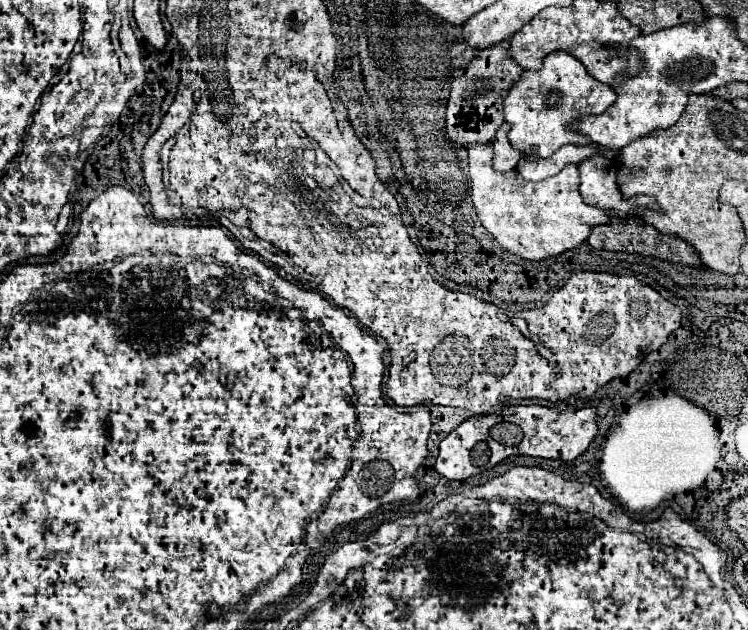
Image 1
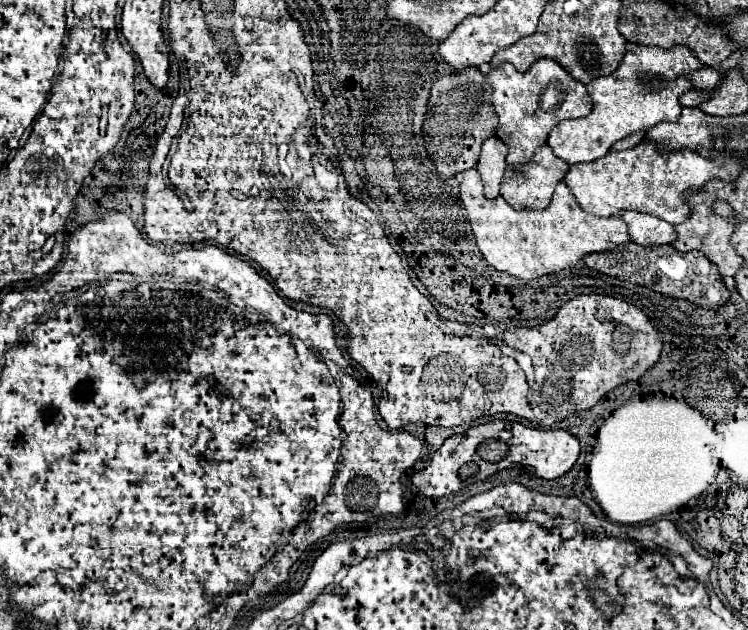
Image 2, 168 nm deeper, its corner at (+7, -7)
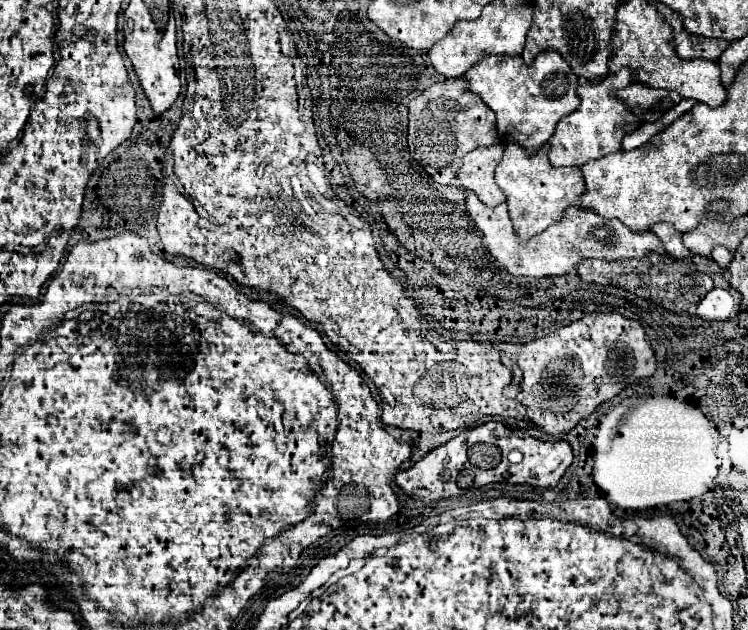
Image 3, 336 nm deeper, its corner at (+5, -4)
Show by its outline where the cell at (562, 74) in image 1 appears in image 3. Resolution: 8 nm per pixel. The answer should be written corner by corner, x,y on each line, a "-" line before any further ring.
554,49
542,51
532,65
526,65
522,57
490,55
474,63
464,73
464,81
468,83
468,91
476,93
496,113
500,141
518,143
530,153
546,145
558,121
580,105
576,95
578,75

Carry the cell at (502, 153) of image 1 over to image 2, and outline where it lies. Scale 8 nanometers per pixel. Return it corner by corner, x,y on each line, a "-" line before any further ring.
492,136
482,144
482,152
480,152
480,160
478,160
476,168
482,176
484,194
488,198
498,196
500,182
506,172
506,152
508,152
508,148
498,136

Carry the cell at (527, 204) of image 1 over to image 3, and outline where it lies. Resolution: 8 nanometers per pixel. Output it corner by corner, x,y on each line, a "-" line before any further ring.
468,193
468,207
470,207
470,211
468,211
468,215
474,219
474,231
478,231
480,235
484,235
486,237
486,241
488,241
488,249
490,249
490,253
494,255
494,259
510,273
510,275
526,275
526,277
550,277
550,275
564,275
566,271
572,271
572,269
576,269
576,265
582,261
582,259
588,259
588,257
596,257
596,259
606,259
606,261
624,261
624,259
634,259
634,257
644,257
644,255
648,255
648,253
660,253
660,255
666,255
666,257
670,257
668,253
666,253
666,249
662,247
662,241
652,233
652,231
648,231
648,233
632,233
630,229
626,229
626,225
622,223
622,221
616,221
616,219
604,219
604,217
600,217
600,215
596,215
596,213
592,213
592,211
584,211
584,213
580,213
580,211
570,211
570,213
566,213
564,215
564,221
560,221
560,223
556,223
556,225
552,225
550,229
546,229
542,235
538,235
538,237
534,237
532,241
528,241
528,245
520,245
518,241
516,241
516,235
514,235
514,229
512,229
512,221
510,221
510,217
508,217
508,209
506,209
506,203
502,203
502,205
498,205
496,209
492,209
492,207
486,207
484,203
480,203
478,201
478,197
474,195
474,193

